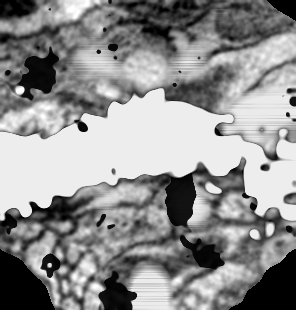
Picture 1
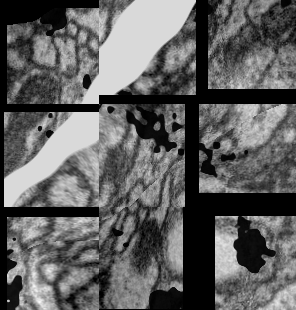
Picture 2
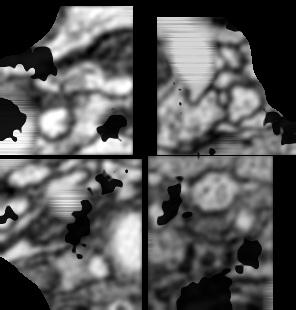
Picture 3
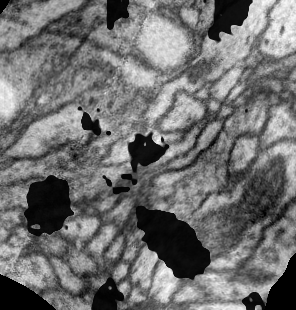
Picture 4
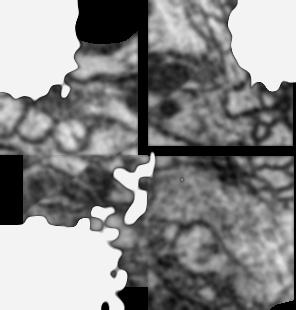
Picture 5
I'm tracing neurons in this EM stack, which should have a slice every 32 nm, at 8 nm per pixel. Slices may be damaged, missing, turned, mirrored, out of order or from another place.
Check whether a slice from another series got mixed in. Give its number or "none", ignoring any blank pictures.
none

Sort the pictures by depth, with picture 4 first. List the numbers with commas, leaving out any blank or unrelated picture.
4, 2, 1, 5, 3

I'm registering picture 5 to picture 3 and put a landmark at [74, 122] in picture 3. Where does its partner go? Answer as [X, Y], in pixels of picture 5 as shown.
[84, 143]

